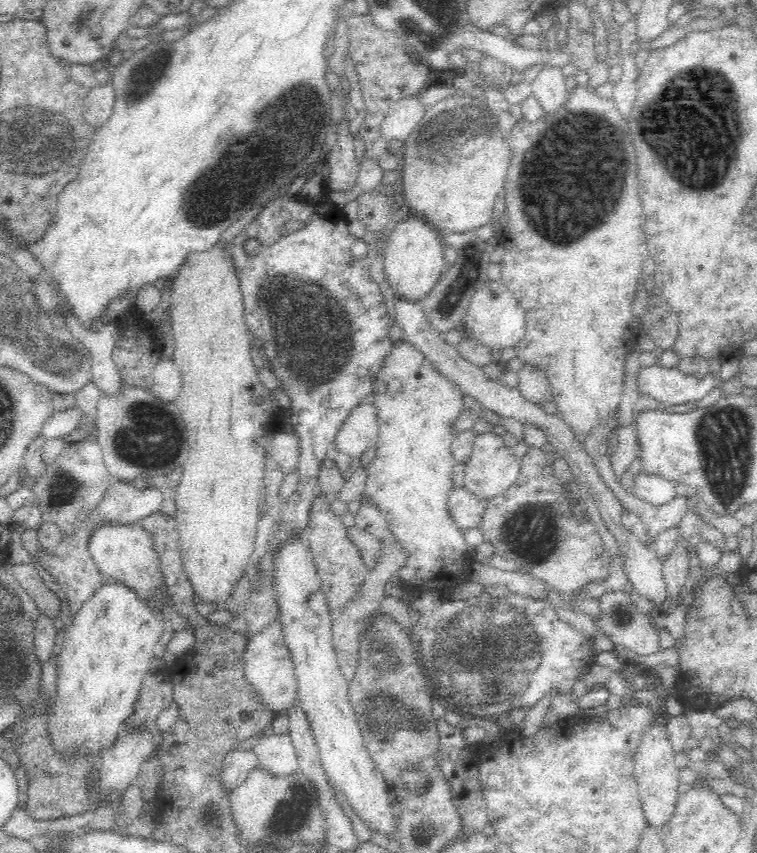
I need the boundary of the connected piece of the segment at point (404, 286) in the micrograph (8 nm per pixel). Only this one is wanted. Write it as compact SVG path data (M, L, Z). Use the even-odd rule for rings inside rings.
M408 214L403 222L393 228L384 246L384 274L396 303L402 301L419 304L430 292L434 292L435 282L445 271L442 243L438 241L436 231L415 215Z

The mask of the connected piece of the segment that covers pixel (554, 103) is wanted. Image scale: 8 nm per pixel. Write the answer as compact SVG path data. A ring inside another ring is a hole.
M554 65L543 66L538 72L536 80L527 87L527 90L534 90L534 95L540 99L544 105L544 112L557 109L560 105L566 102L571 83L567 80L570 71L561 69Z

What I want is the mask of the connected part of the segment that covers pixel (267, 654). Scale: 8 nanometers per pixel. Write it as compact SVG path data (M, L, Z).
M274 621L264 630L249 636L248 648L244 654L244 671L254 683L255 691L270 703L273 711L290 710L296 705L299 690L298 679L290 647L284 641L284 623Z

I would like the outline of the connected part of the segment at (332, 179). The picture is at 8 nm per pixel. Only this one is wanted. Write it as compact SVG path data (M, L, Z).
M340 130L340 138L330 150L332 158L328 162L331 172L325 183L332 191L350 192L358 182L360 161L355 151L355 144L352 144L353 139L346 130L344 132Z

